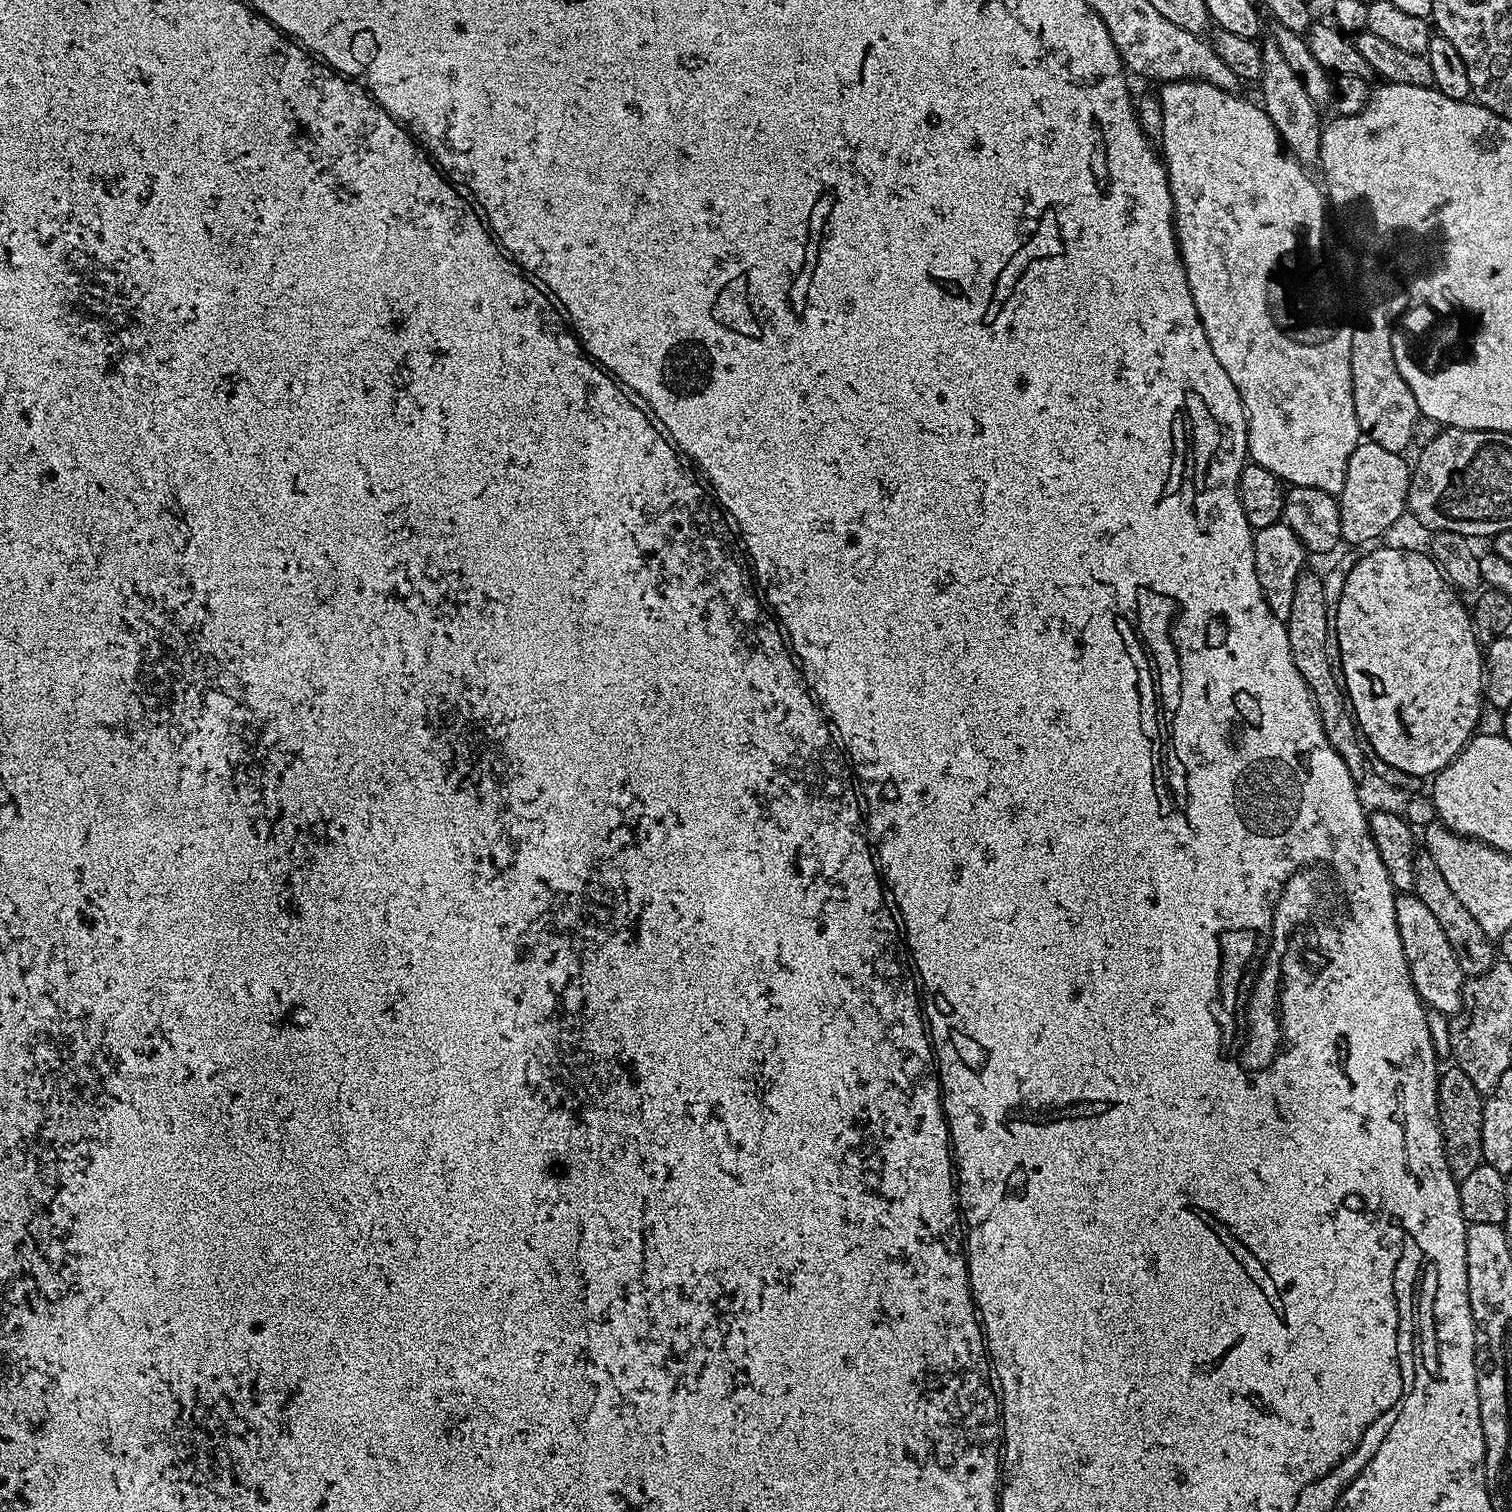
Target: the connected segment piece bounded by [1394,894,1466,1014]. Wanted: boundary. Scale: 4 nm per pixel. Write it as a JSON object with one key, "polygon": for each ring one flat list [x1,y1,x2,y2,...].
{"polygon":[[1400,894,1394,902,1394,918,1398,924,1398,938,1402,938,1410,978,1420,999,1431,1011,1459,1012,1466,977,1454,954,1454,946,1450,946,1450,938,1446,938,1442,926,1438,926,1433,912,1415,894]]}

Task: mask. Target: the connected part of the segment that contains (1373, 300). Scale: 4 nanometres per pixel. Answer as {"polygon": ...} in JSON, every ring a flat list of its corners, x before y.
{"polygon":[[1388,272,1366,273,1360,280,1360,292,1364,295,1364,313,1361,316,1359,313,1355,321,1350,346,1354,410,1361,433,1367,439,1378,442,1385,450,1404,454,1413,447,1411,435,1415,420,1421,415,1414,394,1410,394,1410,386,1398,374,1392,338,1398,321,1409,307,1410,297,1405,285,1399,284]]}

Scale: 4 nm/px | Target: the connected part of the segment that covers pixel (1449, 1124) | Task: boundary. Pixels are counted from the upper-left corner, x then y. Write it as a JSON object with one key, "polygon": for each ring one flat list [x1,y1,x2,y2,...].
{"polygon":[[1455,1066,1446,1067,1440,1073,1438,1082,1438,1114,1442,1142,1446,1154,1446,1166,1450,1166,1450,1174,1456,1181,1464,1180,1473,1170,1478,1170,1484,1155,1482,1154,1482,1114,1485,1097,1466,1078,1466,1074]]}

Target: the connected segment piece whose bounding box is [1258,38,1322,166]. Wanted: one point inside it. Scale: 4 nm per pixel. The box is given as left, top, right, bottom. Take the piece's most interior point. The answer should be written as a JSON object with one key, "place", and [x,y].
{"place":[1286,103]}

